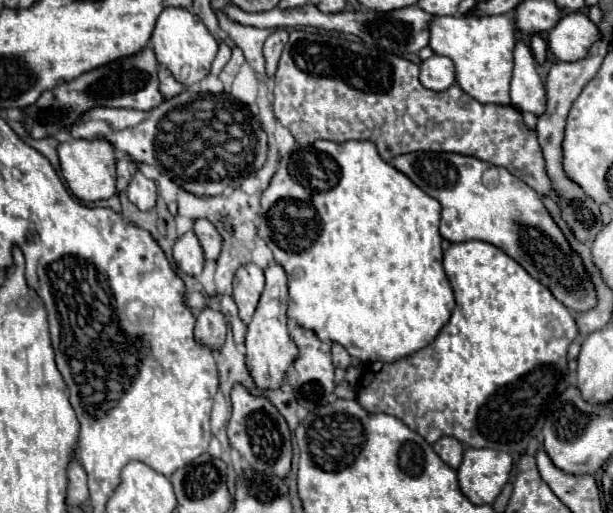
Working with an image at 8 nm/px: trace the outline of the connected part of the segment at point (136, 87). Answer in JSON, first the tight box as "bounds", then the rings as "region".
{"bounds":[22,47,164,139],"region":[[[144,47],[142,51],[130,57],[122,57],[114,63],[86,71],[68,83],[44,91],[34,105],[24,107],[22,113],[26,113],[26,123],[22,121],[22,125],[32,139],[46,139],[56,137],[60,133],[68,133],[70,127],[94,107],[124,107],[148,111],[164,99],[158,89],[158,67],[160,65],[154,57],[154,51],[150,47]]]}

